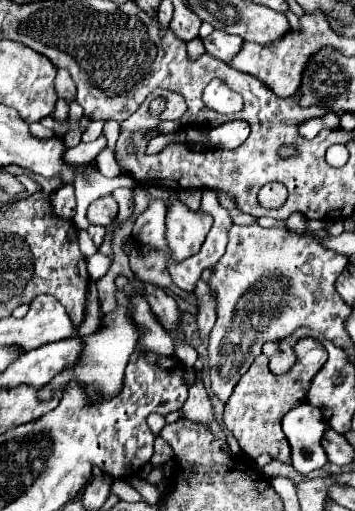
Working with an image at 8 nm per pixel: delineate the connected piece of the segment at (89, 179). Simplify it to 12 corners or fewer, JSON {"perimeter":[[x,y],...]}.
{"perimeter":[[77,165],[73,187],[77,193],[79,230],[87,230],[85,217],[91,201],[117,187],[134,189],[126,175],[109,179],[91,165]]}

